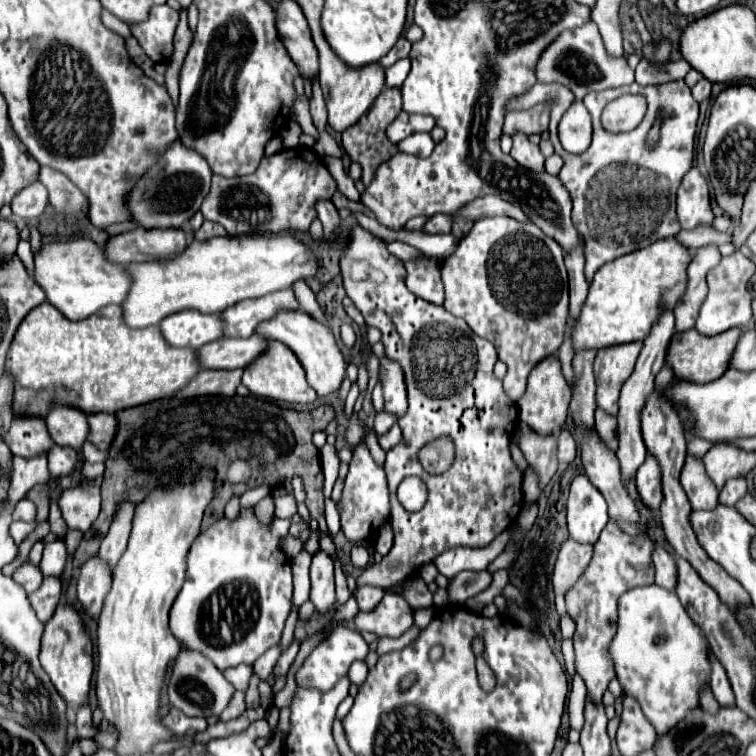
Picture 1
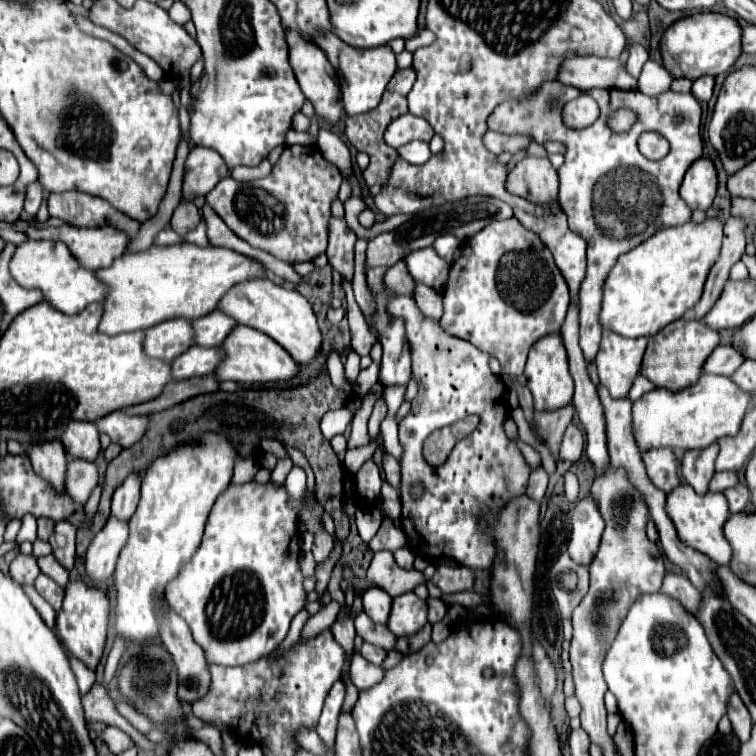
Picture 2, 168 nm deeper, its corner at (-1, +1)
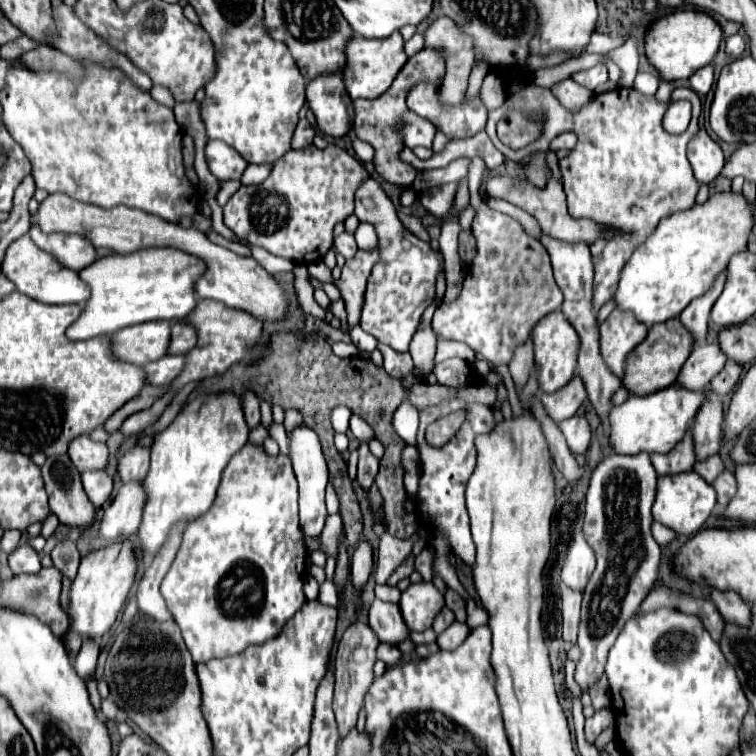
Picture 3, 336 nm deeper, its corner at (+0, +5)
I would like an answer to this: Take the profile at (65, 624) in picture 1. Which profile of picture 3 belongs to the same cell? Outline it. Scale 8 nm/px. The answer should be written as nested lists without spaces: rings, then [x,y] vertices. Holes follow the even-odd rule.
[[[129,541],[113,543],[105,549],[99,549],[83,557],[79,573],[73,579],[69,593],[69,617],[71,617],[69,629],[77,633],[81,639],[91,639],[91,641],[97,641],[101,635],[105,635],[113,627],[119,611],[125,605],[127,593],[135,579],[135,571],[137,571],[135,555],[133,555],[133,545]]]

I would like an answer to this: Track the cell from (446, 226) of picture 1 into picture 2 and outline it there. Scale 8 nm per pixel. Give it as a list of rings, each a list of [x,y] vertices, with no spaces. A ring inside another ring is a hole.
[[[474,195],[474,197],[466,197],[462,201],[454,201],[454,203],[446,203],[446,205],[440,205],[440,207],[426,209],[420,215],[416,215],[414,219],[406,221],[404,225],[400,225],[400,227],[396,227],[392,231],[380,233],[374,239],[370,239],[368,249],[366,249],[364,269],[392,267],[394,263],[398,263],[400,259],[410,255],[412,251],[430,247],[434,243],[434,239],[438,235],[444,235],[444,233],[450,233],[450,235],[458,237],[460,241],[466,241],[476,231],[484,229],[490,221],[494,221],[494,219],[510,219],[512,215],[514,215],[512,207],[508,207],[504,201],[498,201],[498,199],[492,199],[492,197],[484,197],[484,195]]]

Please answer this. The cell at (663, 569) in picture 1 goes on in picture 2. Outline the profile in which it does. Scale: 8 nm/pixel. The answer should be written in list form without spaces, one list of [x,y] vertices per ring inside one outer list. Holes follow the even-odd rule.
[[[666,573],[660,593],[672,595],[672,599],[680,601],[684,609],[690,613],[696,613],[700,609],[700,591],[684,575]]]

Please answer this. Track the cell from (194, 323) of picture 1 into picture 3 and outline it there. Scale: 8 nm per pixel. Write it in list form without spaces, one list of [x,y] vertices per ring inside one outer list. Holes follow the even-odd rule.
[[[147,321],[139,325],[125,327],[113,335],[113,351],[119,359],[145,365],[167,355],[171,343],[171,323],[169,321]]]

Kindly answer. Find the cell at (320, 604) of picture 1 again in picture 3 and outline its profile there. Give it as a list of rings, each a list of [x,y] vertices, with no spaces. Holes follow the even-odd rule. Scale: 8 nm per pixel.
[[[301,425],[293,431],[289,437],[291,443],[291,461],[293,461],[293,471],[299,481],[299,517],[301,517],[301,531],[305,537],[317,537],[321,535],[327,519],[327,509],[325,509],[325,487],[327,487],[327,463],[321,451],[319,437],[315,431],[309,427]]]

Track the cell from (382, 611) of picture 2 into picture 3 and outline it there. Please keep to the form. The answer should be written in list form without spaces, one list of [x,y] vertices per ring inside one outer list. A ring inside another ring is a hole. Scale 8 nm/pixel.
[[[377,597],[369,607],[369,627],[379,637],[379,641],[387,643],[399,643],[409,637],[409,629],[403,623],[399,607],[395,603],[387,603]]]

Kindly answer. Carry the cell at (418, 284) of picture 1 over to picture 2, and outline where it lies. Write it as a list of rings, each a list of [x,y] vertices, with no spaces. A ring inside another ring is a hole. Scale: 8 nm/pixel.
[[[422,283],[416,285],[416,305],[420,307],[420,313],[430,319],[442,317],[442,297],[432,287],[426,287]]]

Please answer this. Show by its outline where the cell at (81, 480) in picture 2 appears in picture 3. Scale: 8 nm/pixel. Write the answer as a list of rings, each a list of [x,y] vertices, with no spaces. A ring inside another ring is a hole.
[[[85,471],[81,473],[81,481],[87,497],[95,507],[103,505],[113,491],[113,479],[105,471]]]

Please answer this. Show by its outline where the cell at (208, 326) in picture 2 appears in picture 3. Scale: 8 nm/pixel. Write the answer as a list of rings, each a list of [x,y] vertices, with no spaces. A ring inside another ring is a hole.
[[[185,321],[173,323],[171,347],[169,347],[171,355],[185,355],[187,351],[191,351],[191,347],[195,347],[195,343],[197,343],[197,335],[189,323],[185,323]]]

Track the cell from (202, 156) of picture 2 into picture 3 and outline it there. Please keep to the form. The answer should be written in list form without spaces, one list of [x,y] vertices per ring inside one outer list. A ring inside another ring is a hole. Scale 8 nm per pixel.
[[[207,141],[205,159],[207,159],[209,171],[219,181],[241,179],[245,167],[249,165],[233,147],[227,147],[227,143],[223,141]]]

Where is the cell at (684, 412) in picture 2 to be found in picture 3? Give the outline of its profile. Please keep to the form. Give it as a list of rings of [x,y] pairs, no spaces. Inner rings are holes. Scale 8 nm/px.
[[[671,385],[649,395],[631,393],[623,405],[613,407],[609,413],[611,443],[615,453],[621,453],[621,455],[637,455],[641,451],[669,453],[675,447],[675,443],[679,443],[679,439],[683,439],[683,435],[693,427],[695,415],[703,407],[705,399],[707,399],[705,389],[691,391],[681,385]]]

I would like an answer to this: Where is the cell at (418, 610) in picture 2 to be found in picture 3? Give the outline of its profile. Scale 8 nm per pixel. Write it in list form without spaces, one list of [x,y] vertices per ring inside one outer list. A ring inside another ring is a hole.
[[[411,583],[401,593],[401,615],[409,631],[425,631],[431,627],[433,617],[445,605],[443,595],[435,589],[433,583]]]

